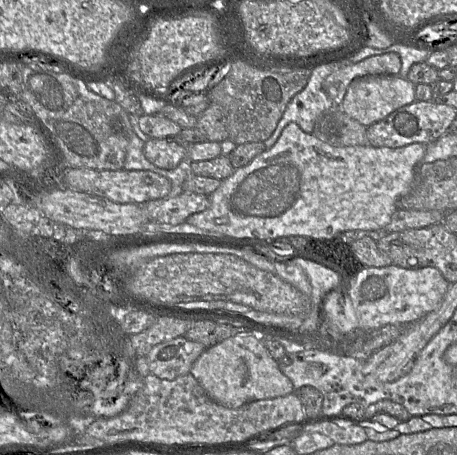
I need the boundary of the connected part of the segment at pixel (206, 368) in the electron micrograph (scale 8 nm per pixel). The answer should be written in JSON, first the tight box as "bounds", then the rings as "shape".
{"bounds":[190,334,294,409],"shape":[[[238,334],[205,351],[194,362],[190,373],[216,404],[236,409],[245,404],[294,393],[291,380],[279,369],[262,341],[251,334]]]}

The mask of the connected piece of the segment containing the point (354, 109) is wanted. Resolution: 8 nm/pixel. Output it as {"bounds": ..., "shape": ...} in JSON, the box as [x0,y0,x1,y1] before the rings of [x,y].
{"bounds":[340,75,415,127],"shape":[[[367,75],[356,78],[349,84],[340,109],[350,118],[368,127],[414,101],[415,85],[407,78],[399,75]]]}

